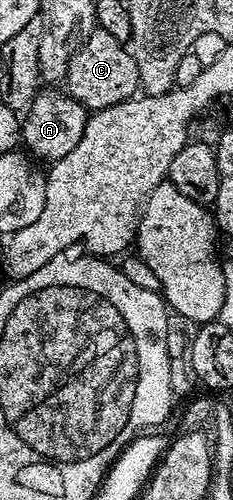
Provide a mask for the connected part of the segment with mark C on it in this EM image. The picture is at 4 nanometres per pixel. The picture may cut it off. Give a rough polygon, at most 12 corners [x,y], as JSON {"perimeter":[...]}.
{"perimeter":[[93,29],[71,56],[68,95],[89,112],[138,93],[128,45]]}

